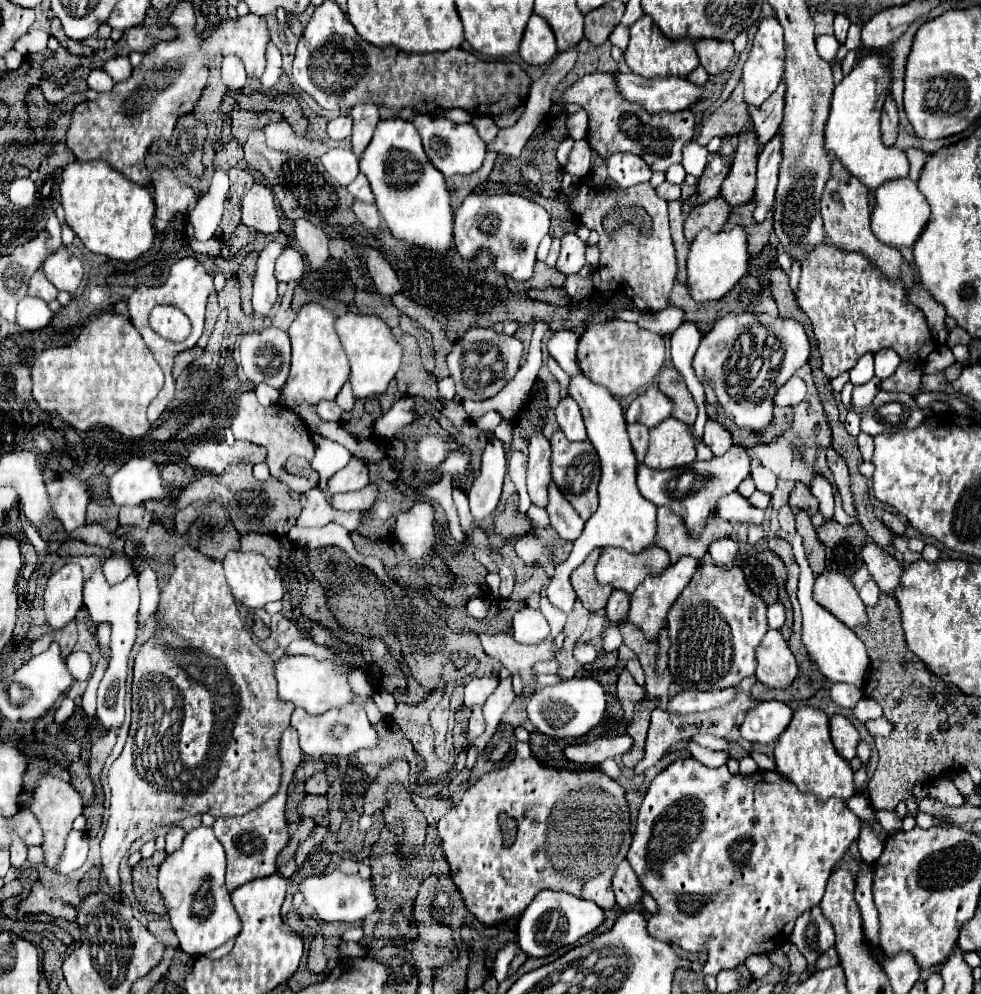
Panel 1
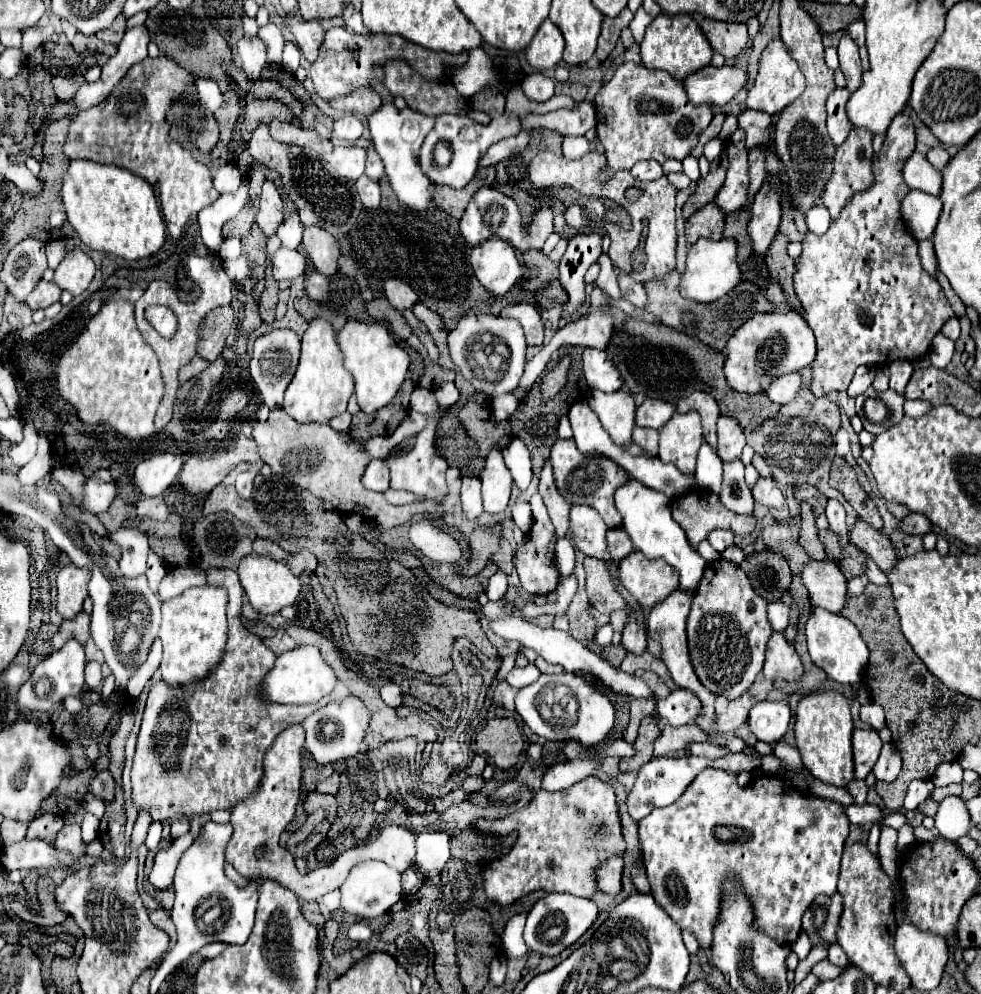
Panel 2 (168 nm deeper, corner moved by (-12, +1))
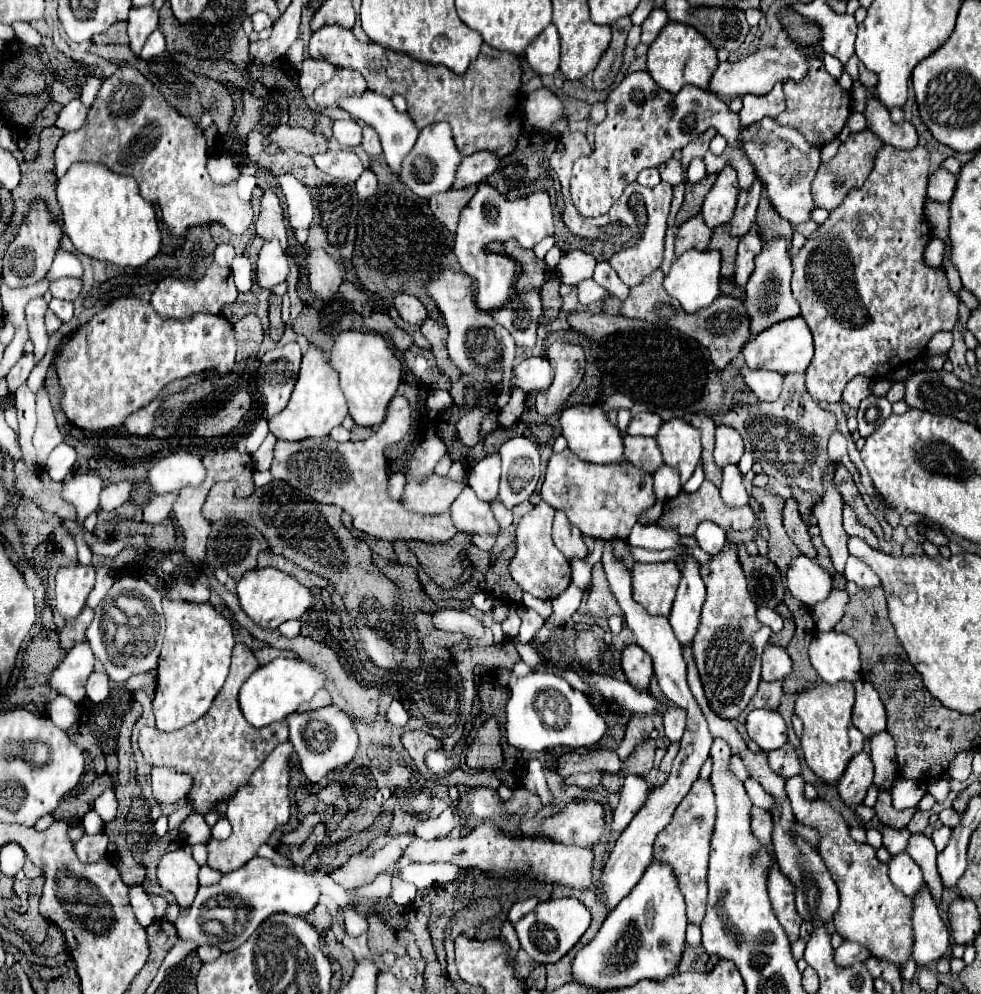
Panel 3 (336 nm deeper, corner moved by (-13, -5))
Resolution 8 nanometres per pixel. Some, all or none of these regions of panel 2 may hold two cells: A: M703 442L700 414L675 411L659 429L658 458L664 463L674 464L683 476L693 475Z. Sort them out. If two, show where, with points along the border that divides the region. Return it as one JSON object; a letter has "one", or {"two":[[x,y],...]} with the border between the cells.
{"A":"one"}

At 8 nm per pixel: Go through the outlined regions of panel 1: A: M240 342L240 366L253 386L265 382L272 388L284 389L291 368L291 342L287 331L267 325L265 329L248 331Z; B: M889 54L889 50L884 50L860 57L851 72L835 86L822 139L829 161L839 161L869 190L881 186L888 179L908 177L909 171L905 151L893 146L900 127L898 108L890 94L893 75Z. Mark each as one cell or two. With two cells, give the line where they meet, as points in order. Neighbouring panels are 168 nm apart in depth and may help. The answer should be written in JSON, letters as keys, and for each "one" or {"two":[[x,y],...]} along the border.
{"A":"one","B":{"two":[[889,92],[885,96],[881,107],[879,128],[881,141],[886,145],[892,146]]}}

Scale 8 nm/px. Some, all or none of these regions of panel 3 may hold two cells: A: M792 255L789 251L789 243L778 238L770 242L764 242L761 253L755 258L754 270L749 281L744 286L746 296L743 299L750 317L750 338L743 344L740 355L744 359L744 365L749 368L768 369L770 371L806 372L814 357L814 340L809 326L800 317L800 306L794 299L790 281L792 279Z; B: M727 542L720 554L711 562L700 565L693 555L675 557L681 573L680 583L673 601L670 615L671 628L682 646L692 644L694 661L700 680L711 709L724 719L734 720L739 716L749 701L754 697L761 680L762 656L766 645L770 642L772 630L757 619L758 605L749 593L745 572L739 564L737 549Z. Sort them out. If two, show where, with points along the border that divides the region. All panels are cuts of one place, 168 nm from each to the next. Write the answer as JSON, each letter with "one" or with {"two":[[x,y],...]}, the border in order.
{"A":{"two":[[799,316],[793,316],[767,326],[750,338]]},"B":{"two":[[701,565],[699,572],[704,583],[705,597],[697,628],[691,639],[692,643]]}}

